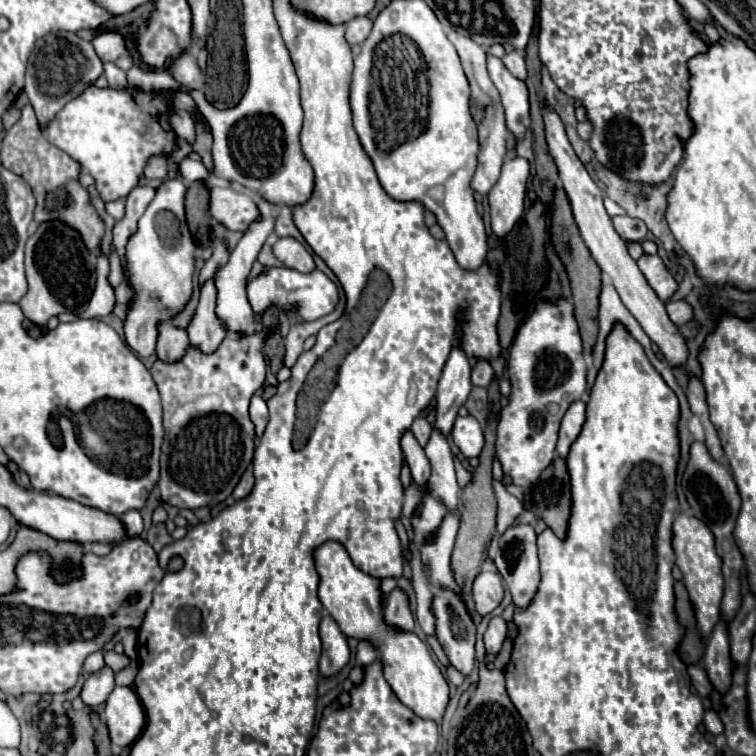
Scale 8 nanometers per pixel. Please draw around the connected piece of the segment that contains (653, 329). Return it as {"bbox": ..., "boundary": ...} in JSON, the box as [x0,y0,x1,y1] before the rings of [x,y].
{"bbox":[542,108,688,366],"boundary":[[[542,108],[544,110],[544,126],[546,126],[546,142],[548,142],[548,150],[550,154],[554,156],[554,162],[556,162],[556,168],[558,168],[558,174],[560,174],[560,180],[562,180],[562,186],[570,198],[570,206],[572,206],[572,216],[576,220],[576,226],[582,234],[582,240],[586,242],[588,250],[592,252],[596,264],[600,266],[600,270],[604,274],[610,276],[614,288],[618,290],[624,306],[632,312],[632,316],[640,322],[640,326],[644,328],[644,332],[650,336],[652,342],[658,344],[660,352],[664,354],[666,362],[670,366],[686,366],[686,360],[688,360],[688,344],[686,344],[686,338],[680,334],[678,326],[668,318],[668,312],[666,312],[666,306],[664,302],[660,302],[660,298],[656,296],[656,292],[650,288],[650,284],[646,282],[644,274],[640,272],[636,260],[628,254],[628,248],[626,248],[626,240],[622,240],[616,230],[612,228],[612,222],[610,222],[610,216],[602,204],[602,196],[604,192],[596,186],[596,182],[590,178],[590,174],[586,172],[584,164],[578,160],[578,156],[574,154],[568,138],[566,138],[566,132],[564,132],[564,126],[560,122],[560,118],[556,116],[556,112],[552,112],[550,108]]]}

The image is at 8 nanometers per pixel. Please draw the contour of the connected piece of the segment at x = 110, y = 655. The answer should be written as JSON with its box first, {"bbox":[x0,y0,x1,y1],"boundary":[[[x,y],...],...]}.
{"bbox":[102,650,130,672],"boundary":[[[102,650],[104,652],[104,660],[106,664],[114,670],[114,672],[120,672],[122,668],[126,668],[130,664],[130,658],[126,654],[116,654],[114,650]]]}

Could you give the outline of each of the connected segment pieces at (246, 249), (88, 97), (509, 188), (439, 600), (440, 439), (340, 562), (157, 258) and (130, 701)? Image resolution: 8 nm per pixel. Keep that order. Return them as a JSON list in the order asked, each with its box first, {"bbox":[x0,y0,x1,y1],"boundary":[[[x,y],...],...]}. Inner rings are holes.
[{"bbox":[214,200,274,334],"boundary":[[[258,200],[258,208],[260,208],[260,214],[262,214],[262,220],[252,224],[246,234],[242,236],[242,240],[238,242],[238,246],[232,250],[230,254],[230,260],[216,272],[214,276],[214,286],[216,286],[216,316],[222,320],[224,328],[228,334],[246,334],[252,330],[252,324],[254,324],[254,310],[248,302],[248,296],[246,296],[246,284],[248,284],[248,276],[250,276],[250,268],[262,248],[262,244],[266,242],[268,234],[274,232],[274,216],[272,216],[272,204],[266,202],[266,200]]]},{"bbox":[44,86,176,202],"boundary":[[[88,86],[58,112],[44,132],[54,146],[80,160],[80,168],[94,178],[100,198],[114,202],[138,186],[152,156],[170,156],[174,152],[176,132],[170,124],[170,110],[172,98],[164,92]]]},{"bbox":[488,158,530,238],"boundary":[[[524,158],[508,160],[502,166],[498,182],[488,192],[492,232],[496,238],[504,238],[522,216],[528,174],[530,174],[528,160]]]},{"bbox":[432,588,476,674],"boundary":[[[444,588],[442,594],[432,600],[432,614],[436,616],[436,638],[442,644],[450,664],[462,674],[470,674],[474,668],[476,626],[464,600],[460,594]]]},{"bbox":[424,428,458,510],"boundary":[[[434,428],[428,444],[424,446],[424,452],[432,464],[432,476],[428,480],[428,494],[444,500],[448,504],[448,510],[454,510],[458,506],[458,482],[454,474],[454,458],[448,446],[446,436]]]},{"bbox":[314,542,450,724],"boundary":[[[324,542],[314,548],[314,566],[320,578],[318,598],[328,614],[336,620],[340,630],[346,636],[352,636],[356,640],[370,640],[374,646],[378,646],[384,664],[384,678],[398,700],[416,716],[440,724],[450,698],[450,686],[440,668],[434,664],[428,646],[416,634],[396,632],[396,628],[388,628],[388,624],[384,624],[380,580],[360,572],[352,564],[344,546],[338,542]]]},{"bbox":[124,180,196,358],"boundary":[[[182,180],[164,182],[158,190],[142,218],[138,220],[136,232],[126,242],[126,276],[134,290],[134,296],[128,304],[126,320],[124,320],[124,336],[126,344],[140,356],[148,358],[156,354],[156,338],[158,326],[162,322],[170,322],[174,314],[178,314],[192,292],[192,274],[196,264],[196,244],[186,228],[184,216],[184,200],[186,184]],[[176,218],[180,224],[176,224]],[[182,232],[182,242],[180,242]]]},{"bbox":[104,686,144,748],"boundary":[[[116,686],[106,700],[104,716],[110,740],[120,748],[130,746],[144,728],[144,708],[132,688]]]}]

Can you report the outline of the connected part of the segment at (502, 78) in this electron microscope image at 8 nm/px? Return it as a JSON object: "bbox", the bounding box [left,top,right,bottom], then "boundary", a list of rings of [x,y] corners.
{"bbox":[488,54,530,138],"boundary":[[[488,54],[488,72],[502,96],[502,106],[506,110],[508,130],[516,138],[522,138],[526,132],[526,122],[530,122],[526,84],[522,80],[514,78],[500,58],[490,56],[490,54]]]}

